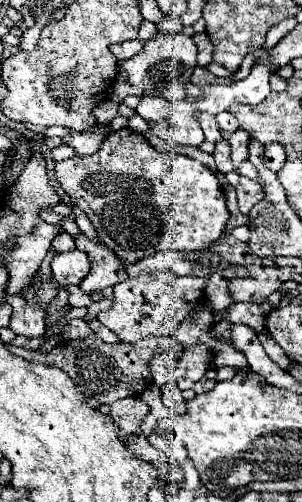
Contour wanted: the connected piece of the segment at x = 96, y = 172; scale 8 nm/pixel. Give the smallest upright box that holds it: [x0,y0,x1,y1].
[54,128,230,266]

